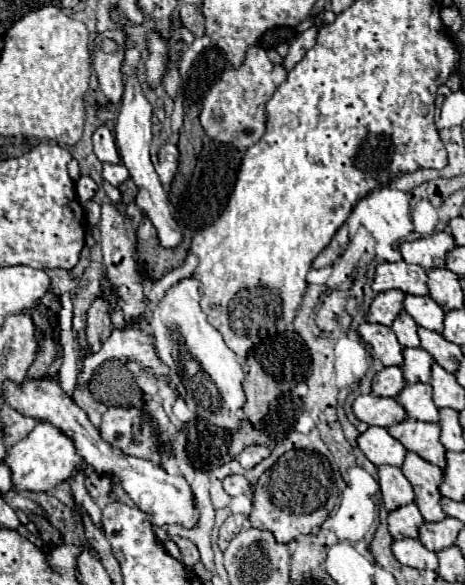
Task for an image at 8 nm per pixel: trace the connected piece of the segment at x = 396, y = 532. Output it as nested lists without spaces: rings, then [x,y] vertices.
[[[415,503],[403,505],[403,507],[389,513],[389,533],[393,539],[405,539],[405,537],[417,539],[419,527],[423,523],[425,523],[425,519],[421,517]]]

